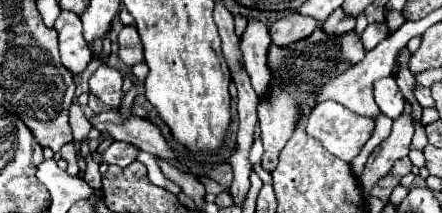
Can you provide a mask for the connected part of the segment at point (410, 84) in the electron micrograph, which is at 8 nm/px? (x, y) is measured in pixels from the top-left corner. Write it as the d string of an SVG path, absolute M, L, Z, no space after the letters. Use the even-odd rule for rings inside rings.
M408 47L400 49L400 53L398 53L398 73L396 73L396 83L398 83L400 91L402 91L402 95L406 97L406 101L410 101L410 103L414 105L414 109L412 109L414 119L420 119L422 107L418 105L418 101L416 101L414 95L412 95L412 89L414 89L414 73L408 69L408 57L410 57L410 55L412 55L412 53L408 51Z

